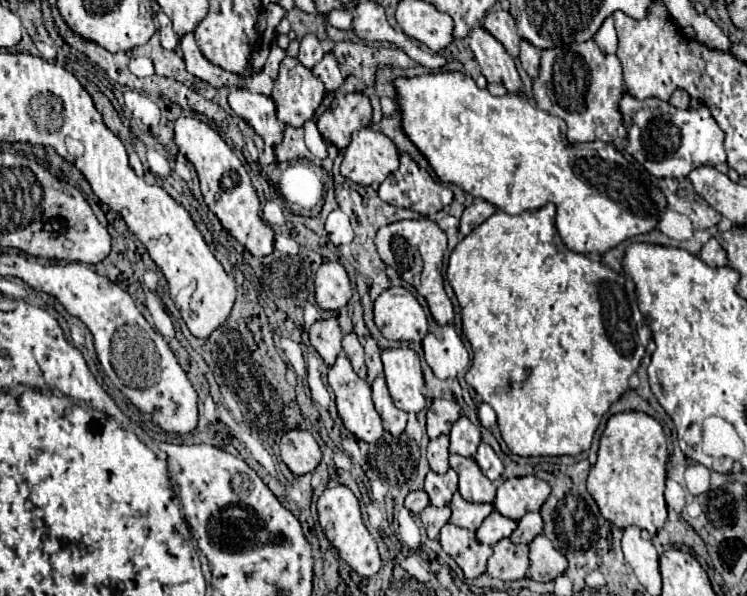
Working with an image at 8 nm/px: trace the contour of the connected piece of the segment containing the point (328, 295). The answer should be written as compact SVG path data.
M324 262L316 272L316 304L322 310L338 310L346 306L352 296L350 278L342 264Z

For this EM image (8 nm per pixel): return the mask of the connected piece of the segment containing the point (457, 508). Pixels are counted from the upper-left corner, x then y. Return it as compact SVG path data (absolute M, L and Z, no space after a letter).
M458 492L452 496L452 502L448 504L452 510L450 522L454 526L466 528L466 530L478 530L482 520L492 512L492 504L474 504L466 502Z

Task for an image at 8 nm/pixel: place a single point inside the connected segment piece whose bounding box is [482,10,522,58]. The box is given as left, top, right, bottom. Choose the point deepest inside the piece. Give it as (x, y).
(499, 23)

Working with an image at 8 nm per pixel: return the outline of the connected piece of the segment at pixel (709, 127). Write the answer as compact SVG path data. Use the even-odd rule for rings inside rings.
M622 92L620 108L628 114L626 152L634 156L648 174L656 178L680 178L698 166L718 166L726 162L724 130L716 124L706 106L698 110L678 110L660 98L636 100L628 92ZM634 104L640 104L636 112Z

